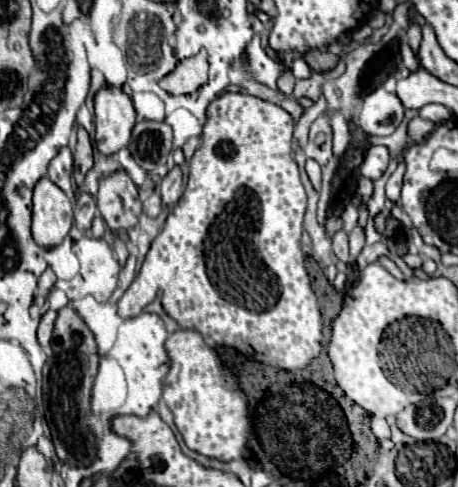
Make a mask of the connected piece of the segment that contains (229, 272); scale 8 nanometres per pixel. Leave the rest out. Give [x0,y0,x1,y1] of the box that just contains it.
[117,92,321,370]

